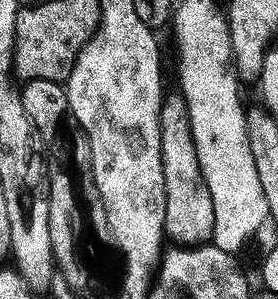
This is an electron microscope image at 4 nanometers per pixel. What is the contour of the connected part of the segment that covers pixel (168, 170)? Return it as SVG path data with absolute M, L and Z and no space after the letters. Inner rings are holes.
M180 95L166 96L161 108L161 138L163 139L163 183L167 187L166 238L177 247L196 247L212 242L215 231L215 199L211 199L211 187L199 167L199 151L195 151L195 135L191 131L191 119L185 98Z

